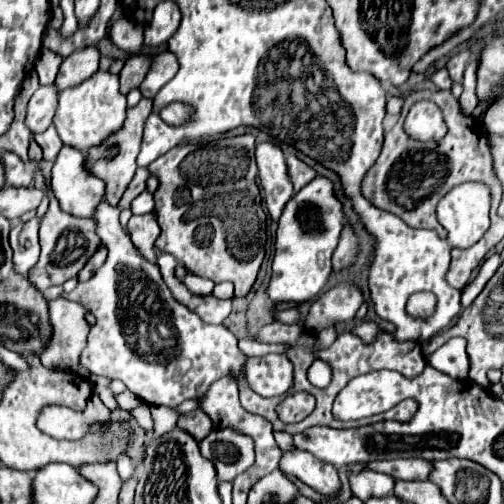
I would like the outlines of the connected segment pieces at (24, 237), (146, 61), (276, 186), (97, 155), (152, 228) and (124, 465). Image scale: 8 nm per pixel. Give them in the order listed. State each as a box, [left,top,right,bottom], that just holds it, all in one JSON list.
[[9,218,39,274],[121,54,151,94],[255,142,293,222],[85,98,153,206],[127,212,159,260],[117,454,135,480]]

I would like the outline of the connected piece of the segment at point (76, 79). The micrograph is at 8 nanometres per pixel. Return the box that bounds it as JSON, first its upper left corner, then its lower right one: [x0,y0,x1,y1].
[57,46,99,92]

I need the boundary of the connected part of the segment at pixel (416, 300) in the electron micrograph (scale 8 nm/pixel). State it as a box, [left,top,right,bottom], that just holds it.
[407,292,435,318]

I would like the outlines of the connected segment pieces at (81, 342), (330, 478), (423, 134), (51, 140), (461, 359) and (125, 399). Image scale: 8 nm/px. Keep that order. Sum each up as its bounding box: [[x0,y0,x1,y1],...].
[[41,298,89,372],[279,448,339,496],[404,101,445,141],[35,126,61,160],[425,338,469,380],[117,390,145,410]]

